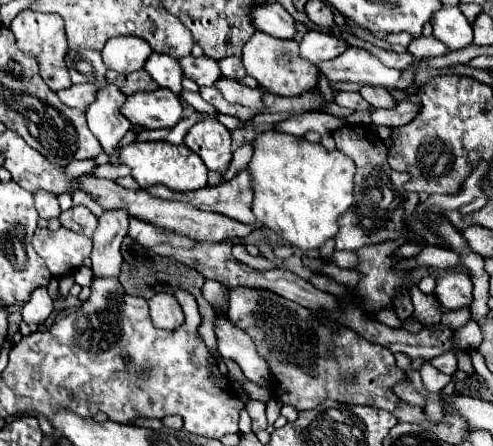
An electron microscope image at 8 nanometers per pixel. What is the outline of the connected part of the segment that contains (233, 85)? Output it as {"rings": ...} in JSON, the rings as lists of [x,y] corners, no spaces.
{"rings":[[[220,76],[220,78],[214,82],[214,86],[222,92],[222,96],[224,96],[228,102],[262,110],[262,92],[260,92],[260,90],[252,90],[252,88],[242,86],[240,82],[230,80],[230,78],[224,78],[224,76]]]}

